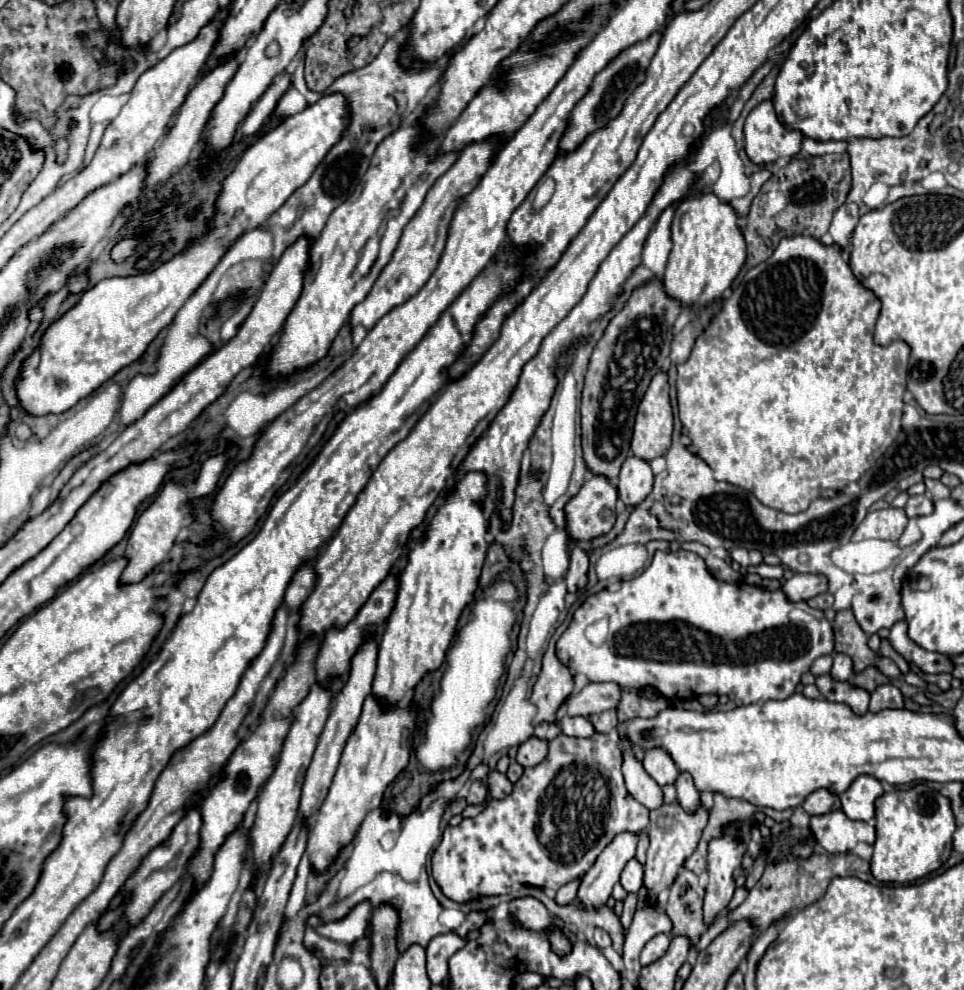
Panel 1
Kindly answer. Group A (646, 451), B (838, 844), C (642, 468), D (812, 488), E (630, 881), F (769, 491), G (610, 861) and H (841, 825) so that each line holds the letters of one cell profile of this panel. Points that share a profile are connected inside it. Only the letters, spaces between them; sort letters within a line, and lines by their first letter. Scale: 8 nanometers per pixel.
A
B H
C
D F
E
G

